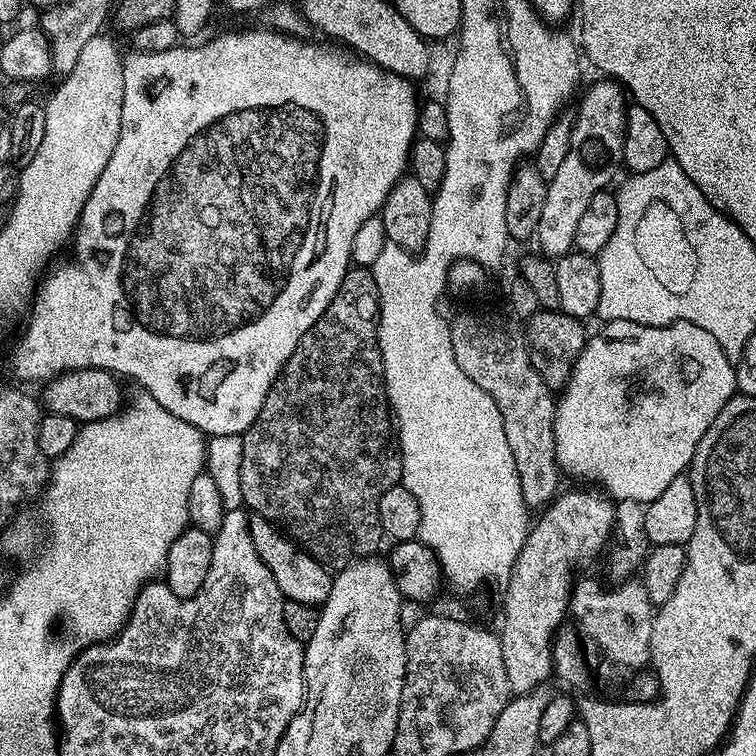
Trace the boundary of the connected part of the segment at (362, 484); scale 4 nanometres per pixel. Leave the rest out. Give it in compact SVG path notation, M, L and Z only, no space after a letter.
M364 266L349 267L348 273L342 278L330 306L302 334L294 354L285 362L284 369L270 386L266 394L266 402L262 402L262 410L258 418L246 431L242 433L242 458L241 458L241 488L243 507L249 513L266 518L276 525L290 540L295 540L305 552L309 552L319 564L329 570L345 568L353 560L362 560L373 555L372 552L382 541L380 523L378 522L378 502L382 502L382 494L396 484L401 483L400 449L398 437L394 431L392 413L388 407L388 395L384 389L384 359L380 353L380 337L378 335L378 321L380 319L380 295L378 286L374 282L371 271Z

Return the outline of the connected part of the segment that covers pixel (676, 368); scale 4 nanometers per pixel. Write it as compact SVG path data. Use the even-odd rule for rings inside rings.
M609 320L603 327L604 329L597 336L589 335L585 339L584 349L570 374L568 385L563 388L562 395L556 401L556 413L554 414L556 461L560 463L560 471L565 477L577 476L580 479L577 481L587 482L592 486L599 485L613 501L636 499L638 503L647 506L654 498L658 498L658 494L662 494L662 490L666 490L666 486L670 486L670 482L674 482L674 478L685 475L688 465L694 458L694 450L698 446L698 442L702 442L702 434L706 434L706 430L710 430L710 422L714 422L714 418L718 418L718 410L722 410L722 406L726 406L726 402L731 396L737 395L736 368L733 361L726 358L722 346L718 346L718 342L714 342L714 334L702 330L702 326L694 326L685 320L657 328L638 322Z

